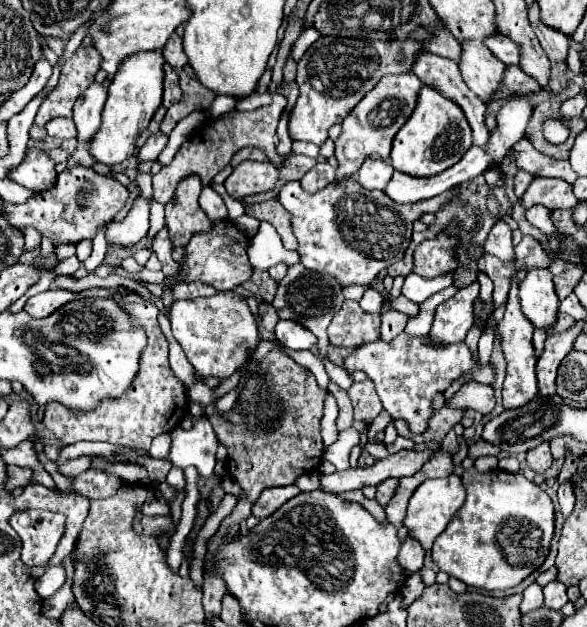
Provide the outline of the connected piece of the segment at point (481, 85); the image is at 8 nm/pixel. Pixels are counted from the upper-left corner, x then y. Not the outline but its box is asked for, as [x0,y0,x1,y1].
[460,42,504,102]

